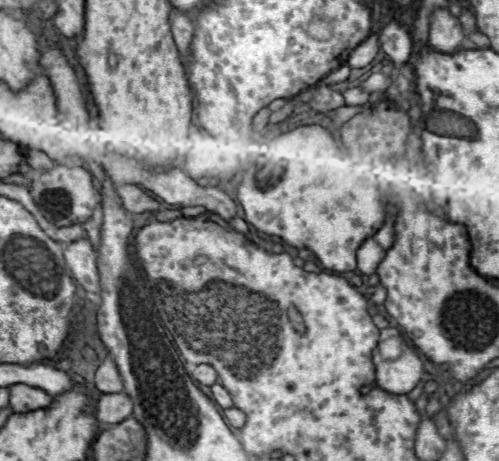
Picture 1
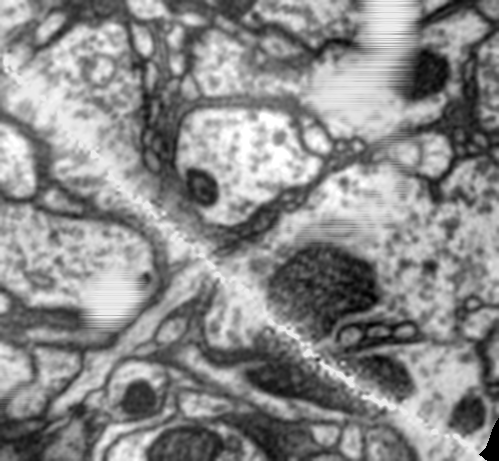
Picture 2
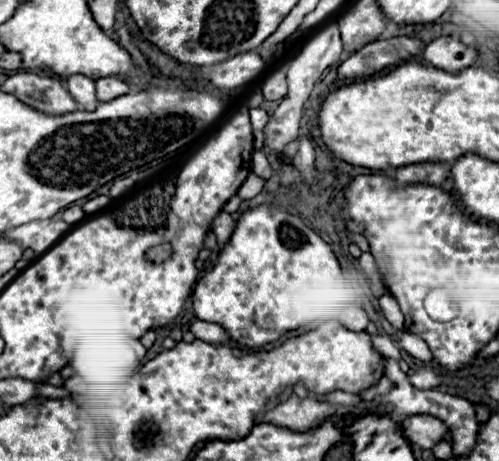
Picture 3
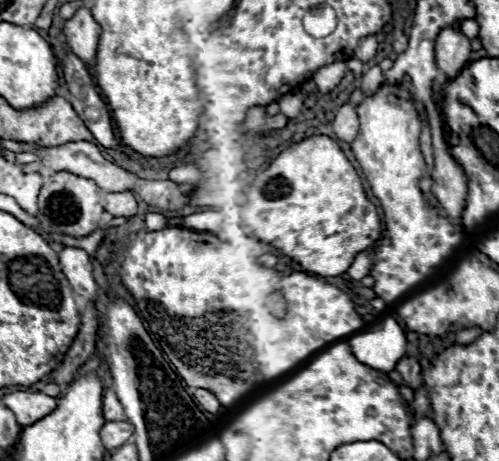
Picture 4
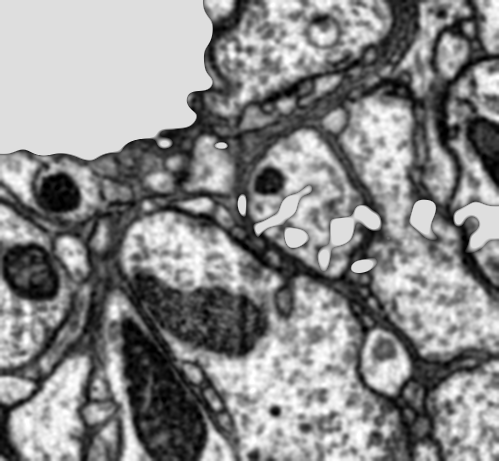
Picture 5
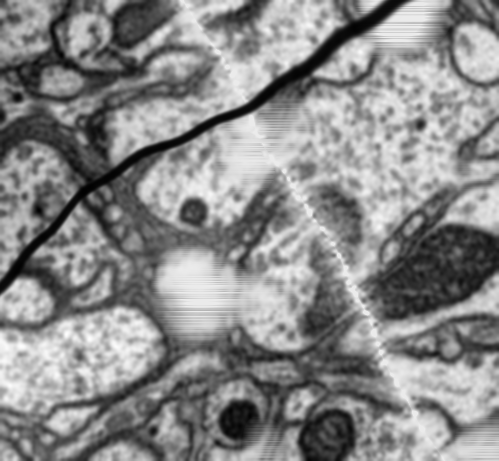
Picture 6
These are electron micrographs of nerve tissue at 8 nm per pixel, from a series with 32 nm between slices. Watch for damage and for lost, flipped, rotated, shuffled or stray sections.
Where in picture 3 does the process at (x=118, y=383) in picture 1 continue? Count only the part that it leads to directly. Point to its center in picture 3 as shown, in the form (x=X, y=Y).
(x=110, y=88)

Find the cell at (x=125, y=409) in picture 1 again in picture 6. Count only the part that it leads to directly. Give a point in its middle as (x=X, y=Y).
(x=450, y=347)

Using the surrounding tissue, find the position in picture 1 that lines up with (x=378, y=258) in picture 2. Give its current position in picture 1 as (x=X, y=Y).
(x=285, y=362)

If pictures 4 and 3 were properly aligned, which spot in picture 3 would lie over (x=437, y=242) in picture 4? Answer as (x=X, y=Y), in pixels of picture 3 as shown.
(x=241, y=397)

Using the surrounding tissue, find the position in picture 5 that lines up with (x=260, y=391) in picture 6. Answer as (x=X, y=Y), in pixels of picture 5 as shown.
(x=87, y=217)

